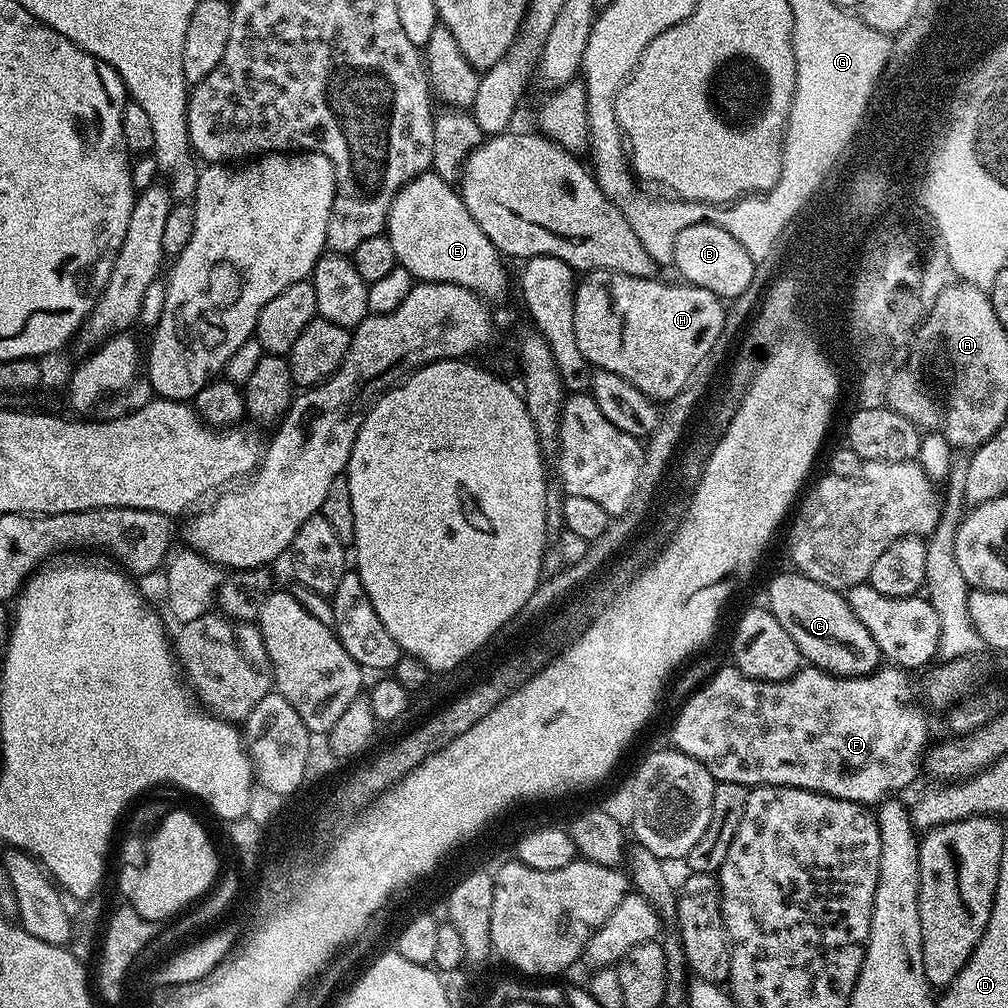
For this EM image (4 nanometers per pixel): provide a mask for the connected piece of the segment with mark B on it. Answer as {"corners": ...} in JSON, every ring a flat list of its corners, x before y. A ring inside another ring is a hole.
{"corners":[[708,221,686,226,678,234,672,247,672,261,685,283,710,290,723,300,733,300,742,294,750,286,756,269,755,260,746,253,746,248,728,230]]}

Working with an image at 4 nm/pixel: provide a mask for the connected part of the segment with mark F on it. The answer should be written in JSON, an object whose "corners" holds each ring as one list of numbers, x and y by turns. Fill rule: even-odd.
{"corners":[[734,666,720,668,708,684,704,684,684,705,676,716,676,725,672,728,671,747,680,752,690,754,690,758,698,758,710,770,710,774,718,782,738,782,745,786,763,786,765,784,784,784,788,788,801,788,811,792,821,792,834,798,842,798,846,802,863,804,865,806,879,805,881,800,887,800,900,794,903,788,908,788,916,780,916,775,922,772,922,765,929,747,928,720,920,713,915,704,918,692,912,689,912,680,907,671,895,666,881,666,869,676,831,676,820,668,801,667,788,680,752,680,744,676]]}

